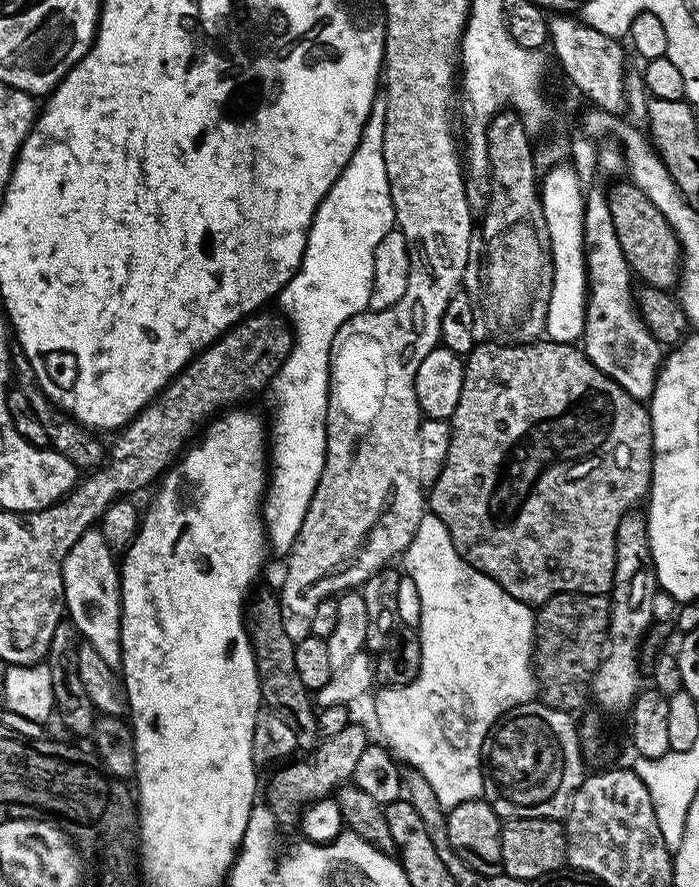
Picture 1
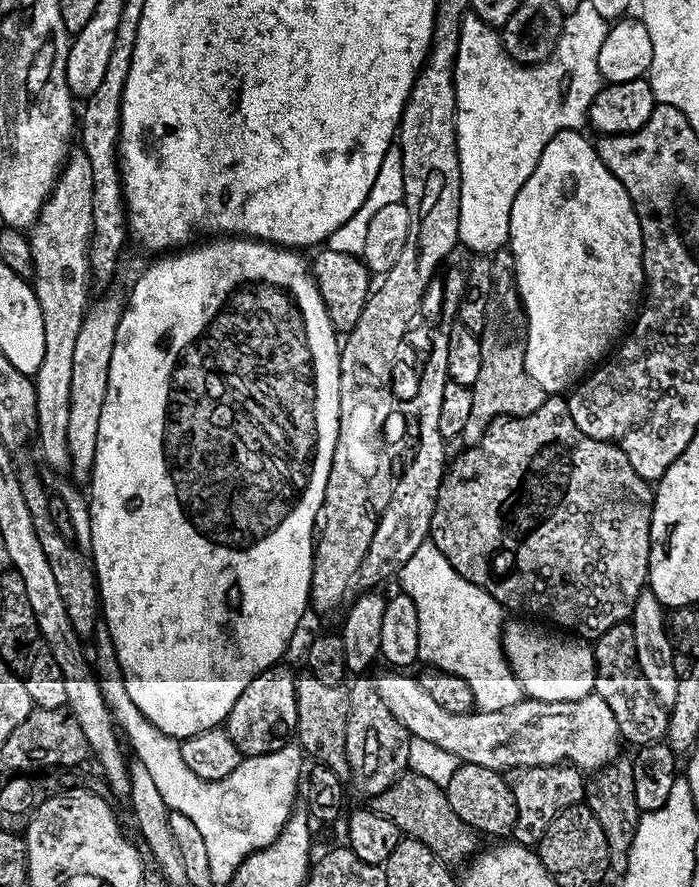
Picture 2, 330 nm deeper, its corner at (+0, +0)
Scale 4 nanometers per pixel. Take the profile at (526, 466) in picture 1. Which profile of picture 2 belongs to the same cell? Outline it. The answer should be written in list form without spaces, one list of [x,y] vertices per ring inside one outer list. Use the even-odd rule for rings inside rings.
[[[552,394],[544,399],[538,410],[534,410],[534,414],[494,421],[482,434],[480,441],[464,451],[468,452],[462,453],[457,460],[455,457],[447,465],[444,481],[438,490],[438,502],[434,502],[434,518],[430,518],[428,531],[432,544],[442,550],[450,566],[454,566],[454,570],[458,570],[462,578],[486,590],[486,594],[490,594],[505,609],[513,608],[516,612],[541,616],[542,619],[557,624],[552,625],[557,629],[567,630],[580,638],[595,638],[610,630],[610,626],[625,623],[631,617],[634,602],[645,591],[648,583],[654,488],[649,481],[639,476],[634,466],[630,466],[630,458],[626,458],[623,450],[608,440],[595,440],[582,434],[582,430],[574,426],[574,418],[570,418],[567,399],[563,395]]]

